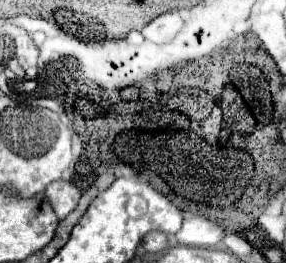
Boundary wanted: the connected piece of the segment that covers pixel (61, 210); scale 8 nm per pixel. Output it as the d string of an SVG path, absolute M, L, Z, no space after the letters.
M55 181L55 183L47 185L45 199L53 205L53 211L55 211L57 219L61 221L67 217L67 213L71 213L77 207L77 203L81 199L81 191L67 181Z

